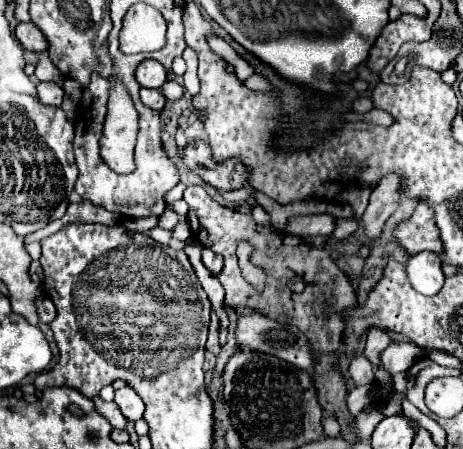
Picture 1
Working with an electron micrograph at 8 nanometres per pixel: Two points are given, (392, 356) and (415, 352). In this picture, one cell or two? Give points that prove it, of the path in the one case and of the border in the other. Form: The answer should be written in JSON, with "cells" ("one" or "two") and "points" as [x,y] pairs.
{"cells":"one","points":[[403,352]]}

